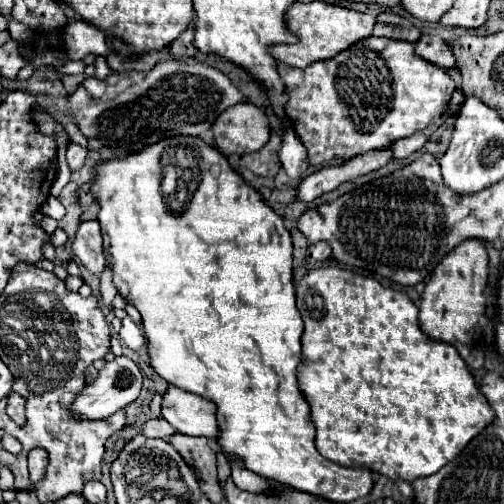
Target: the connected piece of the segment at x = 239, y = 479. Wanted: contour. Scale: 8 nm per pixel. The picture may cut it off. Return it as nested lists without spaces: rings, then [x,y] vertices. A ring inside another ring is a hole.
[[[231,458],[229,464],[231,464],[231,478],[233,478],[233,482],[239,488],[243,488],[243,490],[261,490],[261,488],[269,490],[267,480],[261,478],[261,476],[257,476],[255,472],[247,470],[241,458]]]

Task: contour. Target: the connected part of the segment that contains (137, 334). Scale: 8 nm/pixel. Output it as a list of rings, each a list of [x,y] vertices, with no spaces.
[[[129,318],[123,320],[123,326],[121,326],[119,330],[119,336],[121,336],[121,340],[123,340],[131,350],[135,350],[135,352],[141,352],[141,350],[147,348],[147,342],[145,342],[145,336],[143,336],[141,328],[135,326]]]

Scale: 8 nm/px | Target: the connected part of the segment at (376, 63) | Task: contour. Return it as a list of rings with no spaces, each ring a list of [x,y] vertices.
[[[379,36],[363,38],[337,56],[311,62],[307,68],[293,68],[279,62],[277,72],[287,92],[285,114],[291,120],[299,140],[307,148],[311,166],[331,162],[331,158],[347,160],[359,152],[389,148],[393,140],[407,138],[417,130],[423,130],[427,136],[431,136],[451,116],[451,98],[457,92],[457,86],[449,74],[441,66],[419,58],[411,42],[395,42],[391,38]]]

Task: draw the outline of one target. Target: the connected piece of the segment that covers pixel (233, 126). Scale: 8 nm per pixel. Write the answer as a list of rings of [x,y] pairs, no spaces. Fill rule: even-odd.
[[[241,102],[225,110],[213,126],[215,134],[215,148],[221,154],[249,154],[261,150],[269,142],[269,118],[267,114],[249,104]]]

